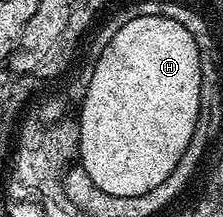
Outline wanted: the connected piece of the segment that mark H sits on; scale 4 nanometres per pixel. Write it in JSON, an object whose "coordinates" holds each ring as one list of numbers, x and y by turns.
{"coordinates":[[134,17,134,21,126,21,122,29,118,29,110,45,103,49,100,56,94,59,91,64,92,76,90,85,86,89,84,102,79,104,78,122,80,125,80,146,78,148,78,163,86,173,90,175,94,185,105,193,113,194,117,197,138,197,139,194,150,193,156,186,160,185,170,173,174,173,175,166,178,165,190,145,190,137,196,128,199,111,199,87,202,85,202,73,200,72,200,50,194,41,194,37,178,21,170,21,169,17]]}

